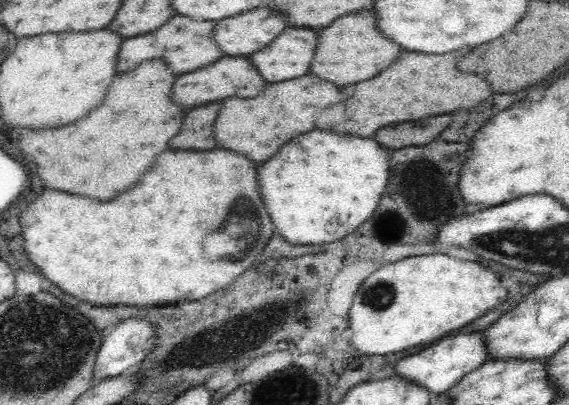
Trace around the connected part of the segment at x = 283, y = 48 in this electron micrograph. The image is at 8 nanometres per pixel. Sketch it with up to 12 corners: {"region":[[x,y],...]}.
{"region":[[288,27],[250,62],[270,84],[304,76],[317,30]]}

